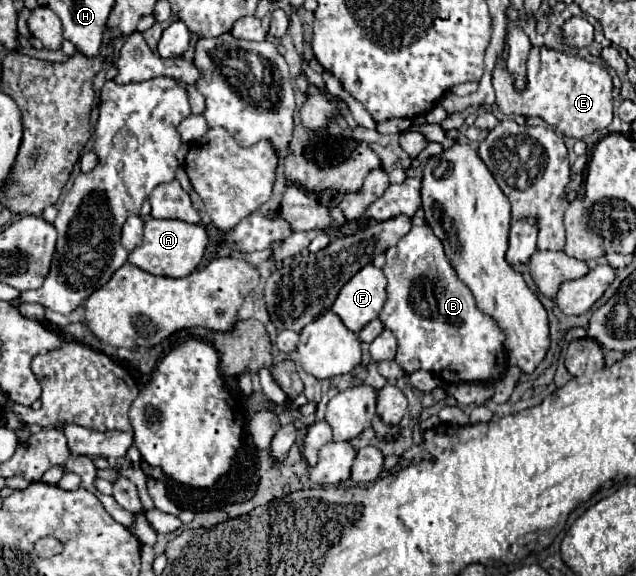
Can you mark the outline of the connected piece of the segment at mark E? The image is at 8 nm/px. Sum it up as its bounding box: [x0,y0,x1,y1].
[493,48,613,140]

